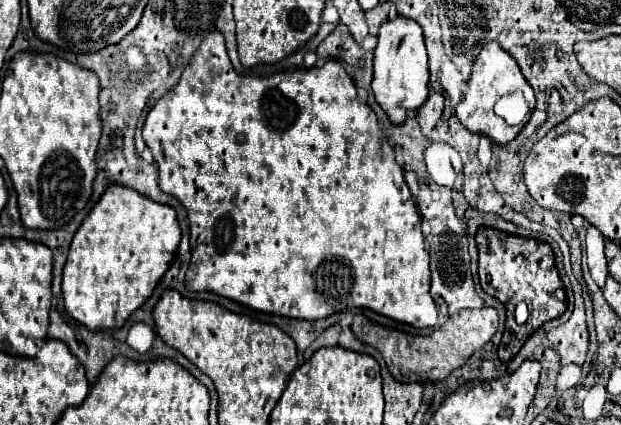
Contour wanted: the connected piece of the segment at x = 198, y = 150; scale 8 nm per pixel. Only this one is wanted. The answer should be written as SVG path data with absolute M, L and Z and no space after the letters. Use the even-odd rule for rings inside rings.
M212 32L202 40L180 82L152 106L144 120L142 136L158 164L160 190L176 196L188 210L192 262L186 272L186 286L192 292L214 292L260 312L300 320L316 320L356 306L368 308L398 322L406 322L414 328L430 328L436 324L438 312L430 296L430 258L424 250L424 236L420 230L416 202L404 182L404 172L396 162L394 148L384 146L386 138L378 126L374 110L358 98L356 86L340 62L328 60L322 66L296 68L270 78L238 76L230 64L224 36L220 32Z

